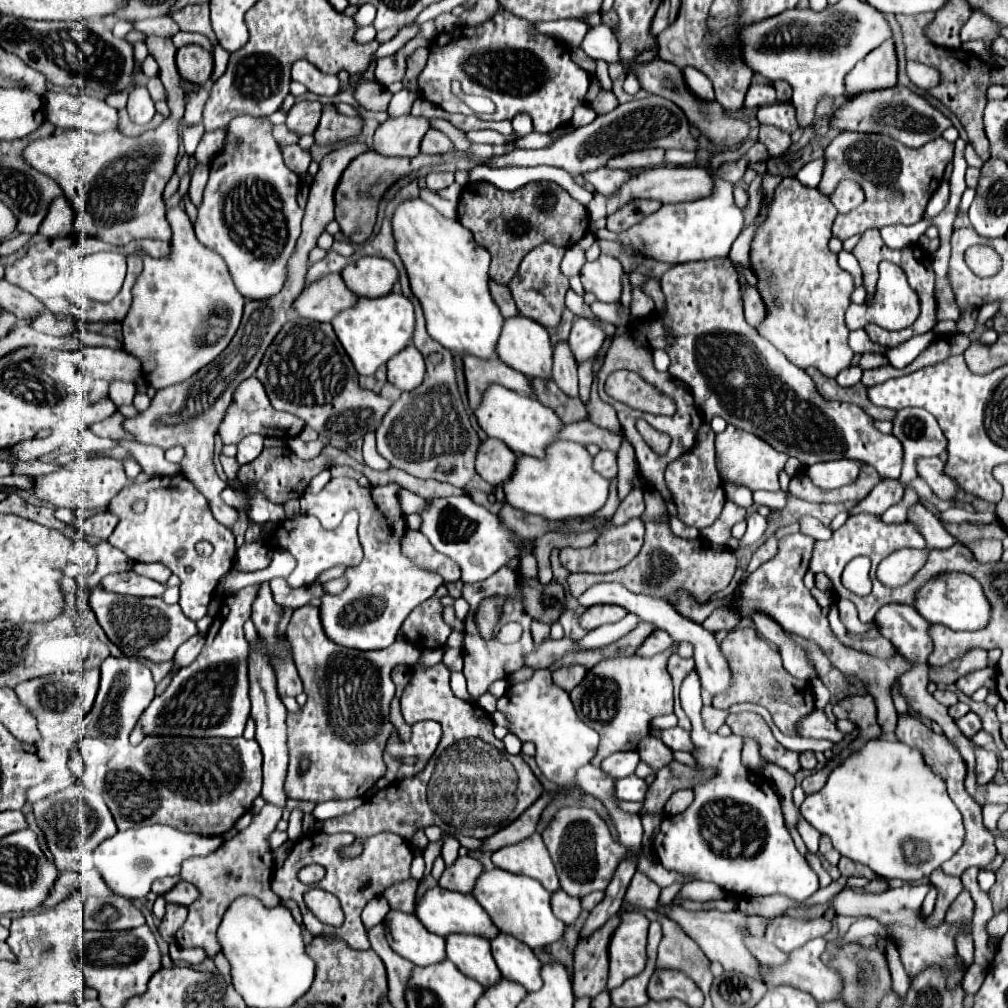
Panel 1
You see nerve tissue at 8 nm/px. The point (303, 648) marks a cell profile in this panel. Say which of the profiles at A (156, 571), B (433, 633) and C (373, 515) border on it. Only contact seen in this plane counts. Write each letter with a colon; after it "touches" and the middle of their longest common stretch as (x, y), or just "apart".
A: apart
B: touches (413, 644)
C: touches (345, 646)

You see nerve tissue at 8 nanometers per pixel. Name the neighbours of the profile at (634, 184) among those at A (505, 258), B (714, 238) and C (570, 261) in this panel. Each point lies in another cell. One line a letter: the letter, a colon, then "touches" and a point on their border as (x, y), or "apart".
A: touches (587, 214)
B: touches (694, 199)
C: apart

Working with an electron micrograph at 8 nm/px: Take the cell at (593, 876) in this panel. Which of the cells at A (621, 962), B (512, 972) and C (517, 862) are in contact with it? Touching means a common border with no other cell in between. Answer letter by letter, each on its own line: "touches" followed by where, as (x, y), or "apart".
A: apart
B: apart
C: touches (552, 861)

